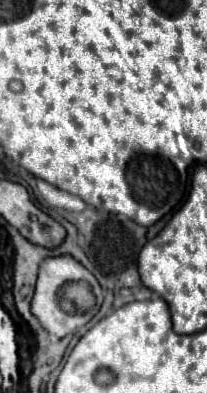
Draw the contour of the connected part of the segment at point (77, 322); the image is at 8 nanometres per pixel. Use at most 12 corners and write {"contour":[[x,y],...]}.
{"contour":[[73,257],[41,265],[31,313],[63,339],[103,303]]}

